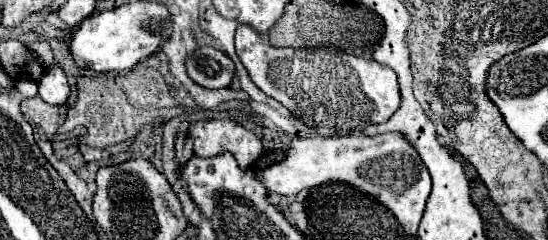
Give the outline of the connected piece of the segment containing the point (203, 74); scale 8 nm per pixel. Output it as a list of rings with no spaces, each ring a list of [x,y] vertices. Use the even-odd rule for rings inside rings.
[[[198,46],[186,56],[188,76],[202,88],[228,88],[234,76],[234,62],[220,50]]]

